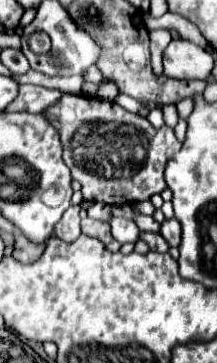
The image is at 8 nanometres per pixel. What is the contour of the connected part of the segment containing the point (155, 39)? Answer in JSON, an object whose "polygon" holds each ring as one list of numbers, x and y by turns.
{"polygon":[[154,30,150,32,150,52,152,52,152,70,154,74,162,74,162,50,170,42,168,30]]}

